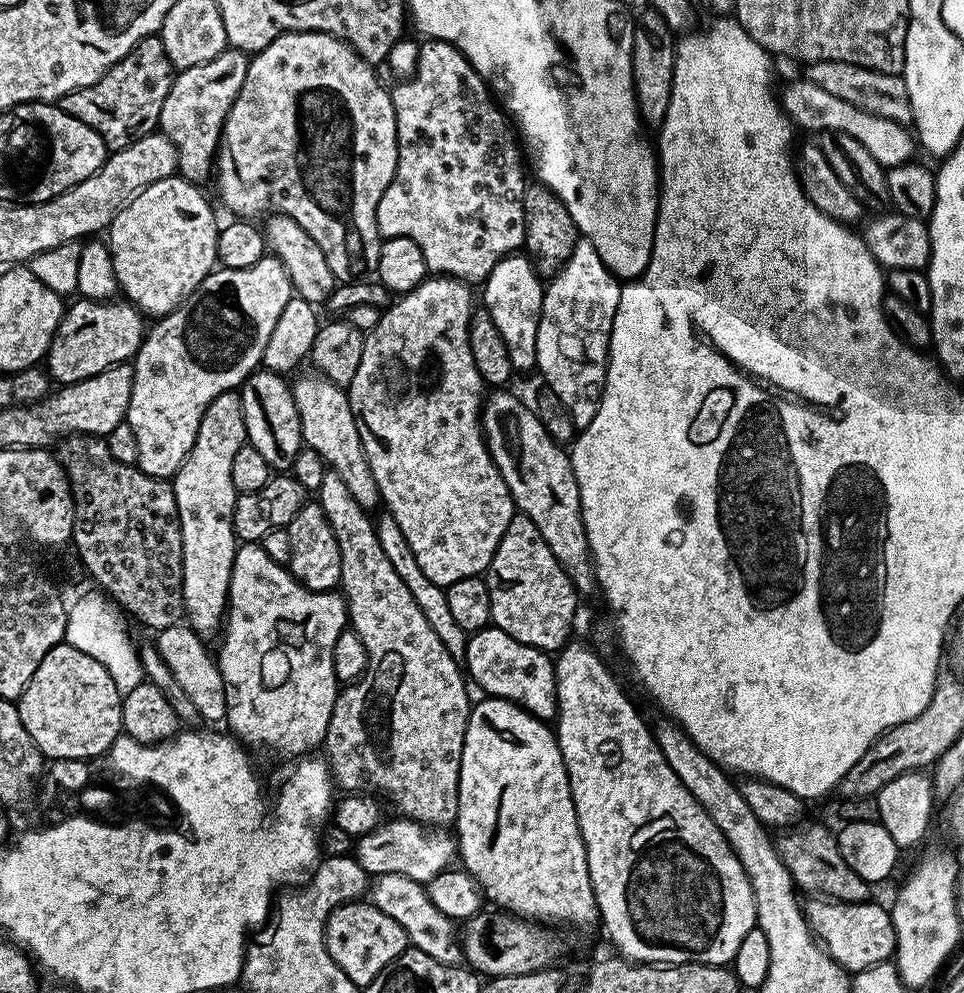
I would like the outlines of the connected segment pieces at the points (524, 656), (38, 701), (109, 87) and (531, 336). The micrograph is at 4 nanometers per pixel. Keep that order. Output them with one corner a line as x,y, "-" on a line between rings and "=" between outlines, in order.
489,626
469,635
462,660
471,683
484,691
481,693
498,700
511,700
538,720
555,721
556,666
549,653
510,638
506,630
=
66,642
54,646
38,662
34,678
30,678
15,705
26,734
34,738
34,746
49,761
88,762
84,760
103,757
122,734
122,693
114,686
114,678
102,662
=
159,35
147,36
146,39
138,41
132,47
132,52
126,54
126,58
119,60
102,79
66,94
58,101
58,107
66,114
70,114
70,118
78,118
78,122
90,126
90,130
97,132
109,149
125,148
138,138
157,131
162,114
162,102
166,102
166,94
170,90
173,79
174,69
=
513,254
498,262
498,266
490,270
488,279
483,281
483,288
483,307
488,309
490,318
494,318
494,326
498,326
502,342
506,342
506,350
510,354
513,369
517,373
533,371
536,368
538,322
544,301
545,285
539,273
533,268
531,259
524,254

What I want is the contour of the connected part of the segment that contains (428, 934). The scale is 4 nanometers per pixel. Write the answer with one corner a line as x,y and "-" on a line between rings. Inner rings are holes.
382,874
371,881
370,902
406,930
409,943
413,947
443,964
461,963
463,949
459,945
456,929
454,930
455,925
430,902
425,885
406,878
406,874

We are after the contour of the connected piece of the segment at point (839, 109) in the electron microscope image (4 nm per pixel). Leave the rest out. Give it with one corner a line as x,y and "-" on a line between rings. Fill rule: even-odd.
800,78
785,86
784,96
782,92
782,107
797,129
805,128
813,134
850,134
850,138
854,138
854,142
859,142
874,157
874,162
881,164
885,170
909,163
913,159
912,151
917,151
918,148
913,133
905,125
891,121
890,118
880,117
878,113
868,113
858,106
842,101
841,98
834,98
833,95
826,93
822,86
815,85
807,78

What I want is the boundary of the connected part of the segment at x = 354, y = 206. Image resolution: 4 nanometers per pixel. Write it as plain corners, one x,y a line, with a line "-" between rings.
283,32
270,46
255,53
248,61
246,82
242,82
242,90
234,98
234,106
230,106
230,114
224,123
224,134
220,137
220,147
216,149
214,161
214,181
220,191
220,200
236,218
256,218
265,214
289,216
318,242
318,250
326,254
326,262
330,262
330,270
337,281
344,282
349,278
359,277
367,270
375,269
378,262
378,250
382,239
376,221
376,207
382,202
382,194
386,194
386,186
394,178
394,170
398,162
396,144
396,115
389,89
380,85
376,77
377,69
363,60
355,50
345,42
325,32

